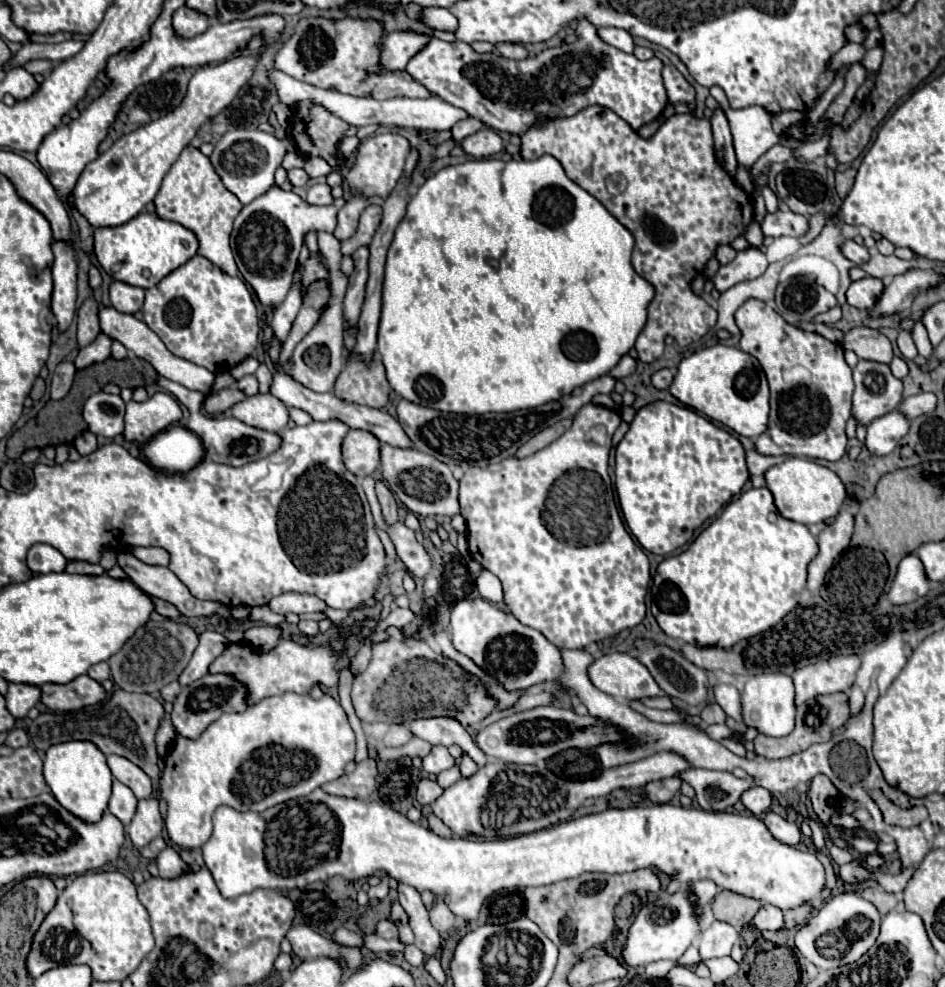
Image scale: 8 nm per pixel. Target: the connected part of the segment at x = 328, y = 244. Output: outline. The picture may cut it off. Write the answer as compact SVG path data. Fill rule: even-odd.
M317 232L319 238L319 252L325 258L325 264L331 272L331 288L333 288L333 298L331 304L327 306L327 312L323 312L323 316L319 318L319 322L313 326L313 330L297 344L295 352L293 352L293 362L289 368L281 368L285 374L289 374L291 378L295 378L297 382L301 382L303 386L307 386L313 392L331 392L335 386L337 376L343 370L345 364L345 344L343 344L343 296L347 290L347 276L341 272L341 242L327 232Z

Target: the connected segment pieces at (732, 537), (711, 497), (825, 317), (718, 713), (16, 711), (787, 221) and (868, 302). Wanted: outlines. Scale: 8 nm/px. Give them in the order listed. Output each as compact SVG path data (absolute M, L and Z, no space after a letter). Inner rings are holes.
M751 488L733 500L685 552L665 558L659 564L651 588L651 612L661 630L671 638L681 638L695 646L729 648L739 640L773 628L799 604L799 596L807 584L807 566L815 554L817 542L807 526L781 518L767 488Z
M655 402L641 408L631 422L629 432L617 444L615 452L615 488L621 510L625 512L625 522L637 542L647 552L659 556L665 556L687 544L693 538L693 532L707 518L715 516L723 504L737 496L743 484L749 480L745 450L733 434L717 428L691 408L669 402Z
M835 306L835 308L831 308L829 312L825 312L825 314L817 314L811 322L823 322L823 324L835 324L837 320L841 318L841 308L839 306Z
M709 704L709 706L705 706L705 710L701 712L701 718L703 718L703 722L707 722L707 724L725 724L725 718L727 718L727 714L721 710L721 706L719 704Z
M11 684L5 696L7 710L15 720L23 720L27 712L39 702L39 688L27 688L27 684Z
M777 210L775 214L765 214L761 222L761 230L765 236L803 236L807 232L809 224L801 214L795 214L791 210Z
M867 276L863 280L857 280L847 290L847 302L855 308L873 308L875 302L883 294L883 282L879 278Z

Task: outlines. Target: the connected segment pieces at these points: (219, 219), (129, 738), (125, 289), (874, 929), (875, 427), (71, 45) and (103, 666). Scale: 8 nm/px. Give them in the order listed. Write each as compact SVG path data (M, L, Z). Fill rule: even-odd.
M193 146L183 148L181 156L165 174L153 202L155 202L159 218L175 220L197 234L201 256L211 260L229 276L239 274L229 238L233 230L233 220L241 212L243 204L239 204L239 200L235 200L235 196L231 196L231 192L227 192L223 184L219 184L219 176L215 176L215 170L211 168L209 158L203 156L199 148L193 148Z
M115 690L109 702L101 704L99 708L93 710L79 710L79 712L67 712L67 714L57 714L57 712L45 712L39 714L31 726L27 728L31 744L35 746L37 752L45 752L47 748L63 742L93 742L105 756L117 754L133 764L137 764L151 780L157 778L157 762L159 756L155 752L155 730L159 726L159 720L163 718L163 704L155 700L149 694L131 694L123 690ZM141 740L143 740L143 756L141 756Z
M115 280L109 288L111 306L125 314L135 314L143 306L143 294L145 294L143 288L137 288L119 280Z
M855 892L837 894L827 900L821 910L795 934L795 946L817 968L833 970L857 962L879 936L881 914L877 908Z
M893 410L881 418L875 418L867 426L867 440L865 446L871 454L885 456L895 450L899 440L909 432L909 418L901 410Z
M65 40L61 44L25 44L7 64L5 70L11 70L13 66L23 66L29 60L49 60L49 62L63 62L71 56L75 56L85 42L81 40Z
M99 662L99 664L91 666L87 674L89 674L93 680L103 682L103 680L107 680L107 678L109 678L109 664L107 664L107 662Z

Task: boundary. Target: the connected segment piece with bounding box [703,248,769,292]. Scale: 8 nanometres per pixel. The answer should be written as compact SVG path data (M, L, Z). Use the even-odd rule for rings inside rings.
M749 248L745 252L739 252L731 264L719 266L715 276L711 276L711 278L703 276L703 278L713 282L715 290L725 292L743 280L751 280L751 278L761 276L767 270L767 266L769 266L769 262L767 262L765 254L757 248Z

